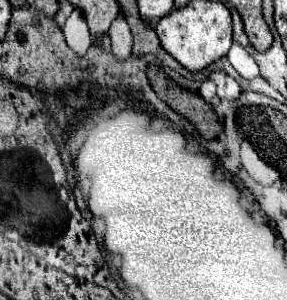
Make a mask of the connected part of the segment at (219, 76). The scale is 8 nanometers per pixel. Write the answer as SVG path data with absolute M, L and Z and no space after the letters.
M213 71L213 73L209 75L209 79L215 81L215 85L217 85L217 95L219 95L221 99L237 99L237 97L239 97L239 93L241 93L239 83L237 83L233 77L229 77L225 71Z

